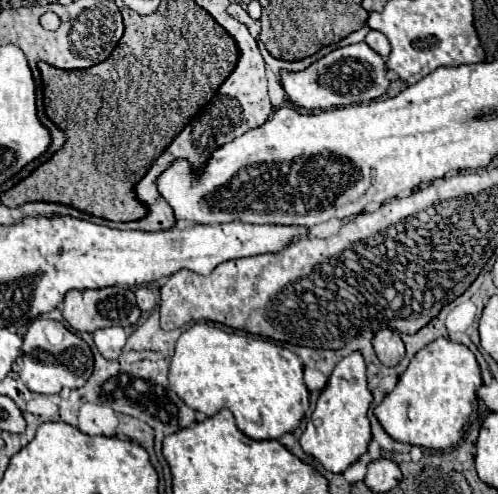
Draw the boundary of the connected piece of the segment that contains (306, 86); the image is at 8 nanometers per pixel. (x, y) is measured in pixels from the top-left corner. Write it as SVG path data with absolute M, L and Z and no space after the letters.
M355 43L349 47L339 47L333 49L329 55L323 59L315 61L311 67L299 73L281 73L281 83L283 89L293 105L299 105L303 109L329 109L329 107L345 107L353 103L367 103L389 89L389 79L387 79L387 65L385 59L373 51L367 43Z

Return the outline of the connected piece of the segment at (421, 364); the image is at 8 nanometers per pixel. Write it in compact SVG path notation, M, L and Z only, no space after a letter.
M441 337L415 353L397 387L375 407L375 415L397 441L427 449L447 449L461 439L481 383L481 369L473 351L463 343Z

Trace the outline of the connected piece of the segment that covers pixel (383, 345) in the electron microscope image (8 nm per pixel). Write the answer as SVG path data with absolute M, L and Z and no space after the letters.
M383 329L373 339L375 353L383 365L397 365L405 355L405 345L401 341L401 333L393 329Z

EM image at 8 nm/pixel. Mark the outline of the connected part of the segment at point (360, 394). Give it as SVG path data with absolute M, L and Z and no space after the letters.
M353 351L347 357L343 357L329 375L327 385L317 399L315 411L301 435L301 447L309 455L319 459L325 469L343 473L353 461L367 453L367 445L371 441L371 423L367 411L371 401L373 393L369 389L363 353Z

